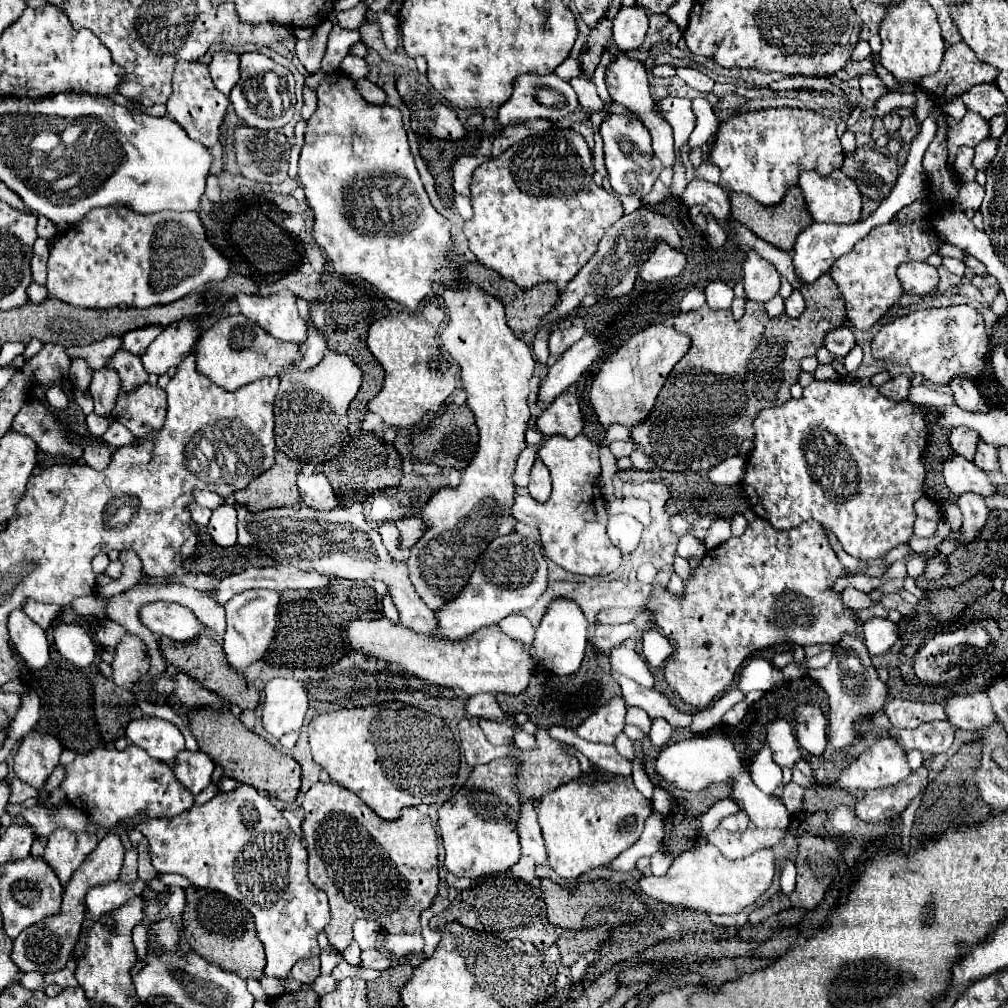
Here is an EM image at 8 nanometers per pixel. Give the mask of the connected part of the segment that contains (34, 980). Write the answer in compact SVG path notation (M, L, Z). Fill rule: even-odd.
M30 972L30 974L22 974L22 980L20 980L20 984L24 986L24 988L28 988L28 990L40 990L40 986L42 986L42 982L44 982L44 974L34 974L34 972Z

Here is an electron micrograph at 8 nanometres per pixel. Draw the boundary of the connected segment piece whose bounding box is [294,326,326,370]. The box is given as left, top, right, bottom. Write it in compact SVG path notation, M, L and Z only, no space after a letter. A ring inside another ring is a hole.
M308 326L308 338L300 346L300 352L302 352L302 360L294 362L294 368L298 370L308 370L322 360L326 352L326 340L314 330L314 326Z

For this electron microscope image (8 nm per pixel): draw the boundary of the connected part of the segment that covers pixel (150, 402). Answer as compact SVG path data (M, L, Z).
M142 384L140 388L136 388L134 392L128 392L118 396L118 402L116 402L116 408L112 412L112 418L116 422L122 422L132 434L136 434L138 438L148 438L150 432L162 428L164 424L164 418L166 418L166 392L160 388L160 386L150 386L150 384Z

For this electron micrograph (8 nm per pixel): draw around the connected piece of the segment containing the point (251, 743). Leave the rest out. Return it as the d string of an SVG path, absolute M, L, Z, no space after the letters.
M202 708L190 714L190 730L198 742L198 748L208 754L214 764L224 768L224 774L242 784L250 784L258 790L268 792L270 796L292 804L302 786L302 770L300 764L290 756L280 756L280 750L270 746L264 738L250 732L236 714L232 712L210 712L210 708Z

